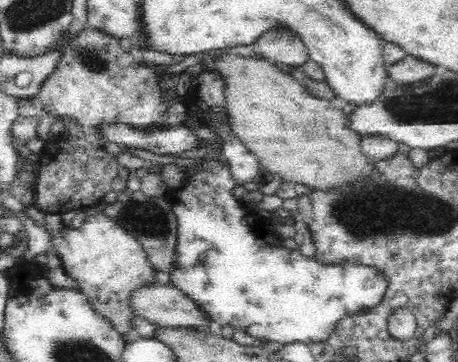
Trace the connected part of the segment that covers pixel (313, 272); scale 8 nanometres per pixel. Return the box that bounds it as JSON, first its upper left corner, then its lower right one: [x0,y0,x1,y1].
[167,156,389,344]

